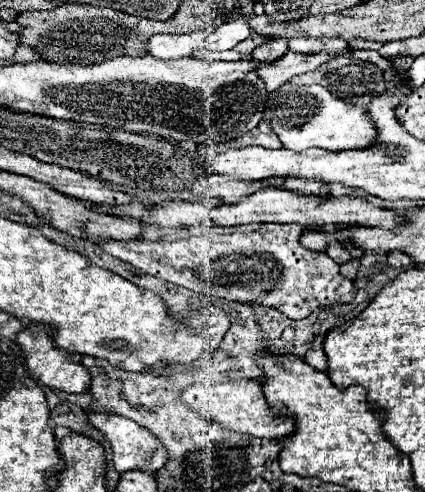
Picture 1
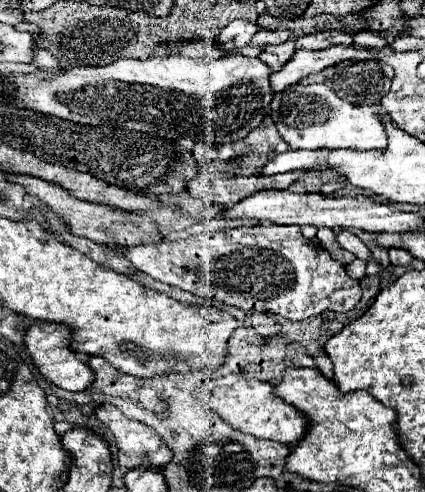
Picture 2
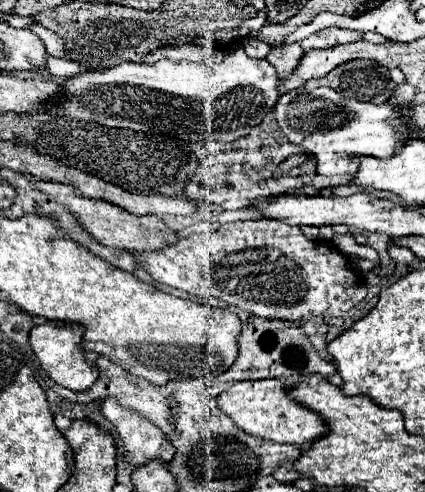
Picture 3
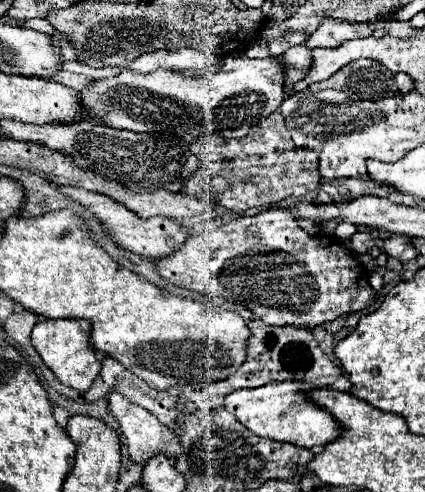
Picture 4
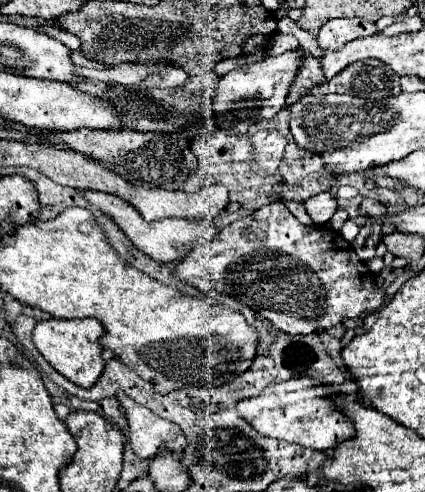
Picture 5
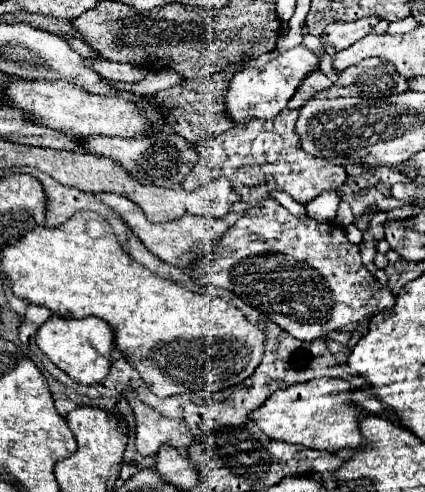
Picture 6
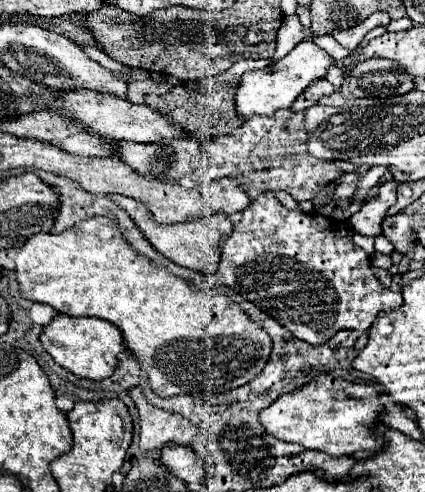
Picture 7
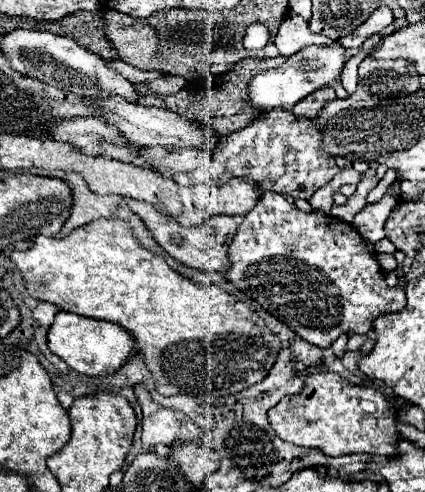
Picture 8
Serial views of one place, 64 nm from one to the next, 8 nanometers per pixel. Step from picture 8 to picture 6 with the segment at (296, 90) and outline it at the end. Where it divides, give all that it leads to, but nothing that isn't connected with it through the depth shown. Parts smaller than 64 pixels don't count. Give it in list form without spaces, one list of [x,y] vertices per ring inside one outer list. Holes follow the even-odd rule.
[[[296,46],[278,58],[270,60],[264,68],[246,68],[232,76],[228,90],[224,94],[226,102],[226,114],[234,124],[246,124],[250,118],[260,120],[274,120],[274,116],[286,108],[286,102],[292,98],[296,88],[300,86],[302,78],[312,72],[312,68],[318,68],[318,58],[304,46]]]

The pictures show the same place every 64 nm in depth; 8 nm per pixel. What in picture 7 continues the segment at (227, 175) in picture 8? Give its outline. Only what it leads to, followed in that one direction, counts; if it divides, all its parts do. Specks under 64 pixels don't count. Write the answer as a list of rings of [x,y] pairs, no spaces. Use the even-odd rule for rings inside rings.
[[[284,108],[276,112],[276,116],[250,118],[234,132],[204,141],[201,150],[207,155],[209,165],[202,171],[194,170],[176,184],[184,190],[192,190],[218,178],[232,177],[240,182],[250,200],[269,191],[285,191],[298,202],[313,200],[322,189],[336,184],[342,172],[334,161],[320,160],[308,154],[308,134],[302,128],[302,118],[304,112]]]

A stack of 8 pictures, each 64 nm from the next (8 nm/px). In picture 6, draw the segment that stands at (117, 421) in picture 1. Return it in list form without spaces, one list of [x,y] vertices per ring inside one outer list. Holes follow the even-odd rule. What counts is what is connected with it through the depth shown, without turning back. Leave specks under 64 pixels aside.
[[[128,390],[124,392],[124,398],[128,400],[136,418],[136,450],[142,456],[156,456],[164,444],[172,448],[188,448],[192,444],[192,436],[184,422],[162,416],[136,400],[136,396],[132,396]]]

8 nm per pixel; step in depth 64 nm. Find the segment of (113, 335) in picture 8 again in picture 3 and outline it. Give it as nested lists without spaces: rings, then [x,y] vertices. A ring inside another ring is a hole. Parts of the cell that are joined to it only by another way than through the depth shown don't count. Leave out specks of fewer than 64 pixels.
[[[42,322],[30,330],[30,346],[32,346],[42,370],[56,384],[70,388],[74,392],[84,392],[98,378],[96,366],[84,360],[84,352],[78,346],[78,342],[82,340],[82,334],[84,334],[84,328],[74,322]]]

